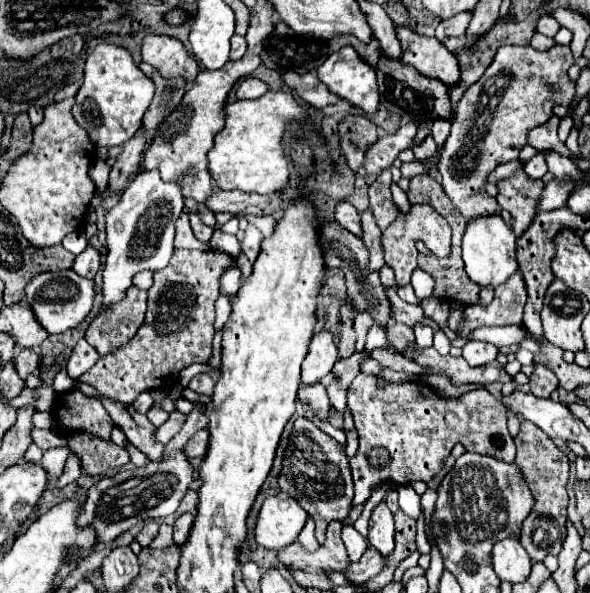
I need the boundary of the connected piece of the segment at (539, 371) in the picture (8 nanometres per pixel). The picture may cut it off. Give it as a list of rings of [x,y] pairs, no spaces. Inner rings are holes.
[[[534,363],[534,371],[530,375],[530,391],[536,397],[550,397],[550,393],[558,387],[558,379],[554,371],[542,363]]]

